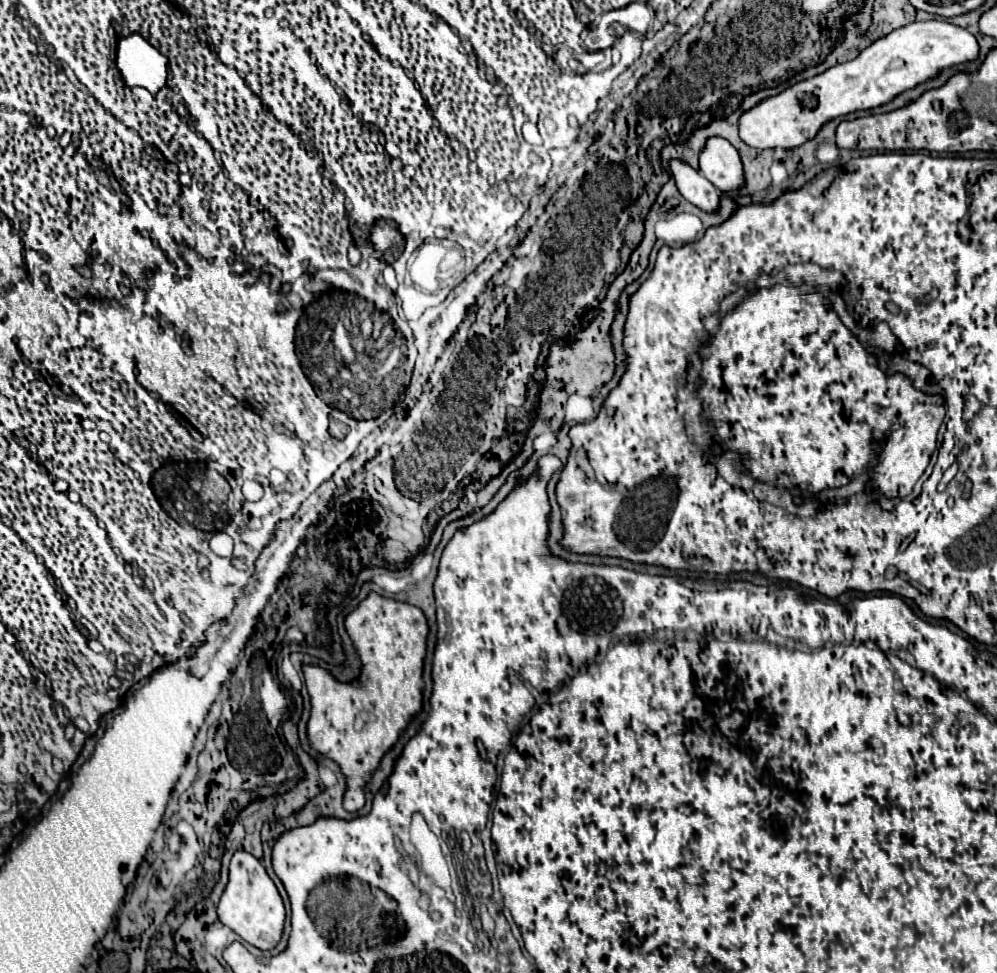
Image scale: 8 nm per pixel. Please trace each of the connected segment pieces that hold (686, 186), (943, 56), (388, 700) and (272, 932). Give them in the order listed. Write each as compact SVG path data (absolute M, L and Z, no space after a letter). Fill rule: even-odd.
M670 160L668 164L670 168L670 176L674 178L680 194L690 200L694 206L706 210L706 212L714 212L718 208L718 190L716 186L712 186L712 182L708 182L698 170L694 170L692 166L688 166L686 162L680 160Z
M946 20L912 22L876 40L872 46L862 50L858 58L836 64L814 78L802 80L776 96L760 100L740 116L738 134L754 148L796 148L814 138L824 122L856 110L882 106L900 92L914 88L918 82L934 78L942 68L970 62L976 56L978 42L970 30Z
M370 590L368 596L344 618L346 632L356 648L362 670L352 682L336 682L320 666L304 664L304 680L310 694L308 742L312 750L334 760L344 778L344 808L356 812L364 806L364 788L378 770L382 756L394 748L400 734L422 710L422 666L428 640L428 618L408 602L390 600Z
M236 852L230 862L230 880L224 888L224 894L218 904L218 918L224 926L232 928L240 938L250 942L260 950L270 950L278 944L284 928L284 904L274 886L268 878L264 866L250 856L248 852Z

